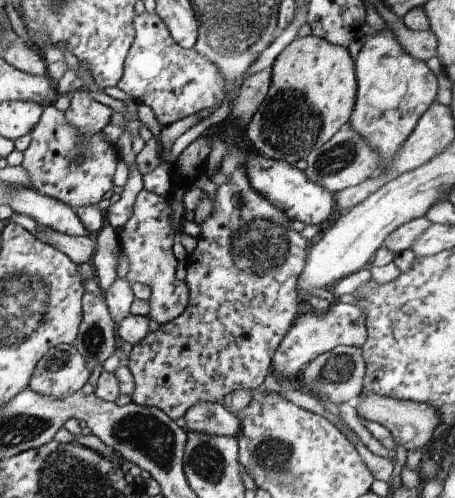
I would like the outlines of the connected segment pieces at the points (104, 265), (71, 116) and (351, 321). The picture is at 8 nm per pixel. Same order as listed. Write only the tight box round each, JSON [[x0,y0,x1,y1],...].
[[91,222,122,292],[65,89,118,140],[271,303,366,381]]

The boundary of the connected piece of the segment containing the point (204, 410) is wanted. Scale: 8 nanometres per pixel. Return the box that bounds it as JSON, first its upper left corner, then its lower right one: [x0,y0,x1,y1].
[183,402,240,436]

